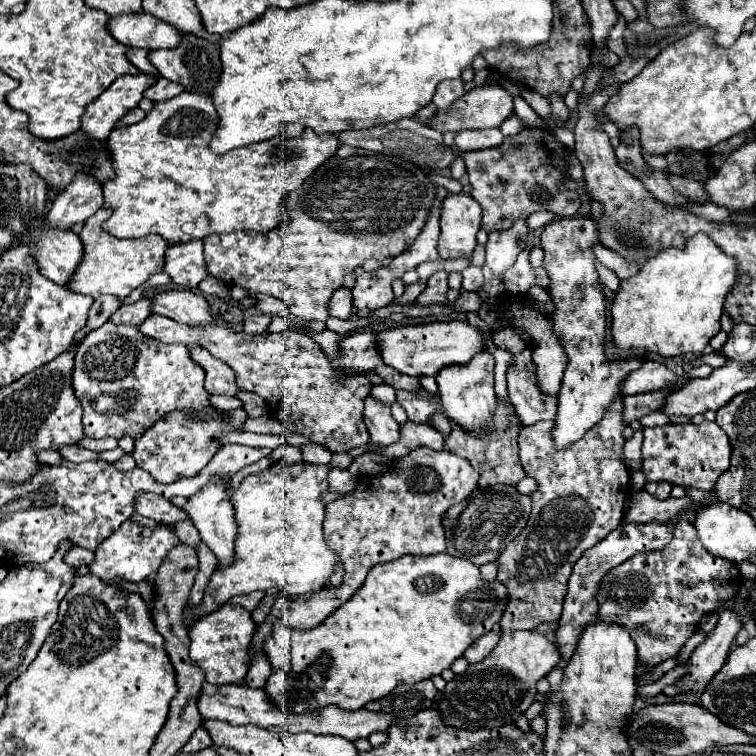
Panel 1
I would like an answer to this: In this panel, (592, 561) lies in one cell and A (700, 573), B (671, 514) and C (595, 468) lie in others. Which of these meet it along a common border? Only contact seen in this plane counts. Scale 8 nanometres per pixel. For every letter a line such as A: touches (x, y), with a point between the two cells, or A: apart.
A: touches (625, 561)
B: touches (648, 522)
C: touches (577, 560)

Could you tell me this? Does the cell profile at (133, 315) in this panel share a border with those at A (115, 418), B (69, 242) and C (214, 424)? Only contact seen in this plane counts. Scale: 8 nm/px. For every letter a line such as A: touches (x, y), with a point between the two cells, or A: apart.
A: touches (122, 324)
B: apart
C: apart

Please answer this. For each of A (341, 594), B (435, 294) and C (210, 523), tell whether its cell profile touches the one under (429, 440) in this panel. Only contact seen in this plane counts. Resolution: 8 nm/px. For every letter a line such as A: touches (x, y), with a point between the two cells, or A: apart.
A: touches (417, 448)
B: apart
C: apart

